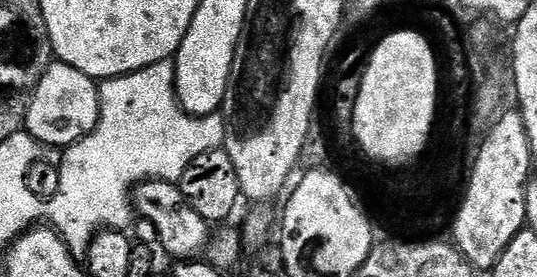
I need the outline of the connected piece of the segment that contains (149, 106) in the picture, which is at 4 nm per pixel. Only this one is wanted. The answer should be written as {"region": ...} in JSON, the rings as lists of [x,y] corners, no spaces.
{"region":[[[161,61],[147,69],[129,73],[123,77],[112,77],[101,82],[98,91],[100,115],[98,125],[89,135],[69,146],[60,160],[60,191],[45,202],[46,217],[58,230],[62,242],[76,259],[85,258],[94,234],[107,229],[126,231],[131,228],[135,216],[131,201],[135,185],[143,181],[177,181],[184,175],[188,163],[196,155],[204,155],[213,149],[223,148],[226,139],[226,122],[221,116],[192,117],[183,111],[174,91],[174,62]]]}

